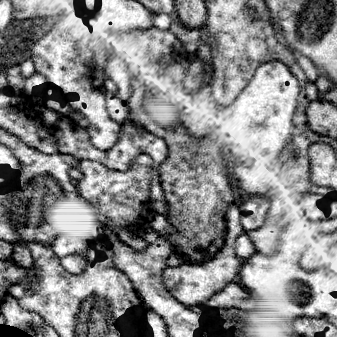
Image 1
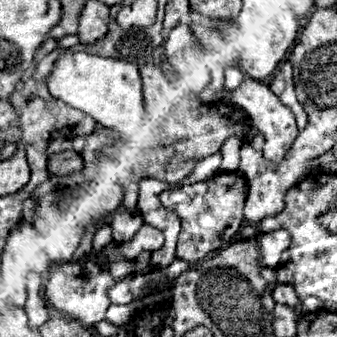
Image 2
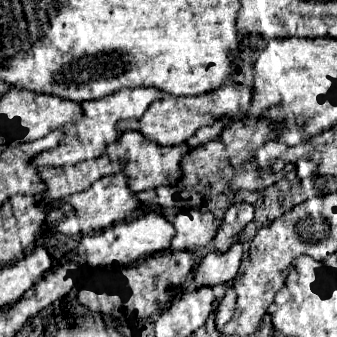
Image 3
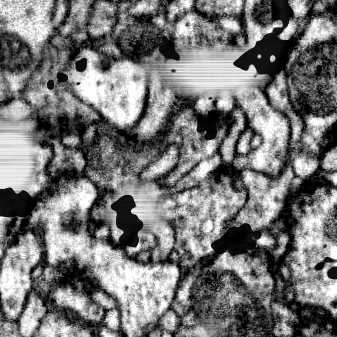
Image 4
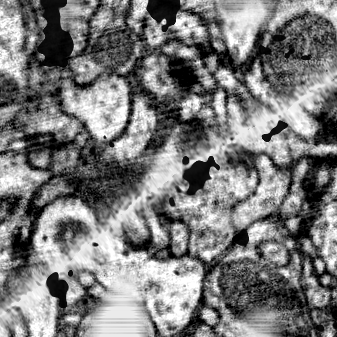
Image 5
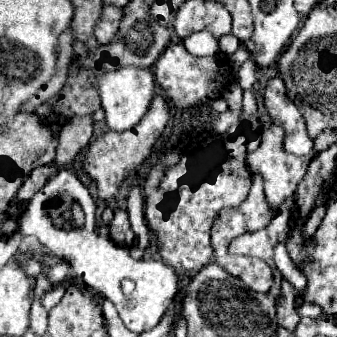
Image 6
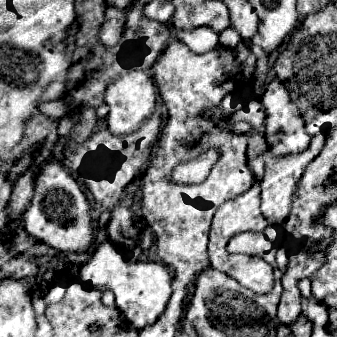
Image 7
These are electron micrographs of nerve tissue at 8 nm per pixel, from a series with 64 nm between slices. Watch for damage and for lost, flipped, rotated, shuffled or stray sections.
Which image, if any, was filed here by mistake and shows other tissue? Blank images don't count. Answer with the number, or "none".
3

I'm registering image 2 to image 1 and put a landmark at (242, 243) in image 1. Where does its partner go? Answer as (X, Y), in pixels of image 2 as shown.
(228, 84)

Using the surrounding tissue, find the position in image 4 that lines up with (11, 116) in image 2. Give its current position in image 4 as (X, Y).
(16, 111)

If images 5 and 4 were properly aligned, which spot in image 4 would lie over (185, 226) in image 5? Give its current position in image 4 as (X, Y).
(169, 231)

